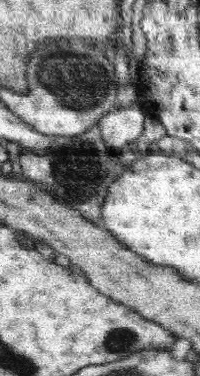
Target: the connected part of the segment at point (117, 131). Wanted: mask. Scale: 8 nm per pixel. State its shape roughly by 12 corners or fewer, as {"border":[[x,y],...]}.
{"border":[[145,107],[114,108],[96,124],[104,143],[119,150],[136,141]]}

